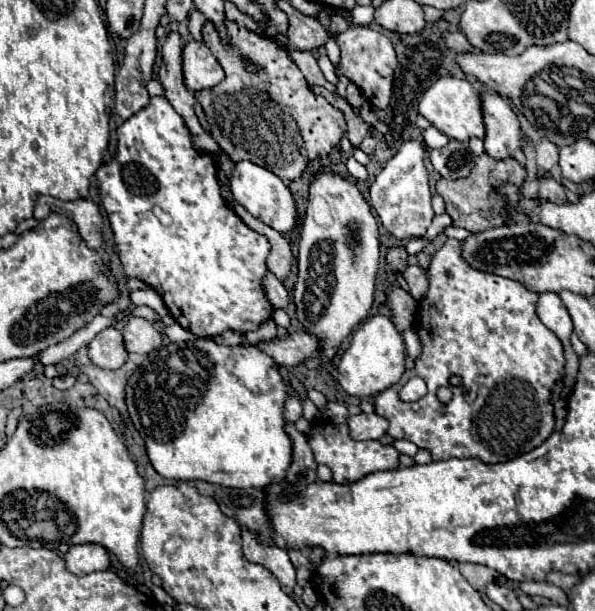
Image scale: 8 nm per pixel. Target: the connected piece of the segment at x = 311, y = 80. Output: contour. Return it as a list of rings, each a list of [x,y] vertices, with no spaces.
[[[291,51],[291,59],[297,63],[297,67],[301,69],[301,73],[305,75],[305,79],[307,79],[307,83],[309,83],[311,87],[313,87],[313,85],[321,85],[321,87],[325,87],[325,89],[329,89],[329,91],[335,91],[335,85],[329,83],[329,81],[323,77],[323,73],[321,73],[315,57],[313,57],[309,51]]]

